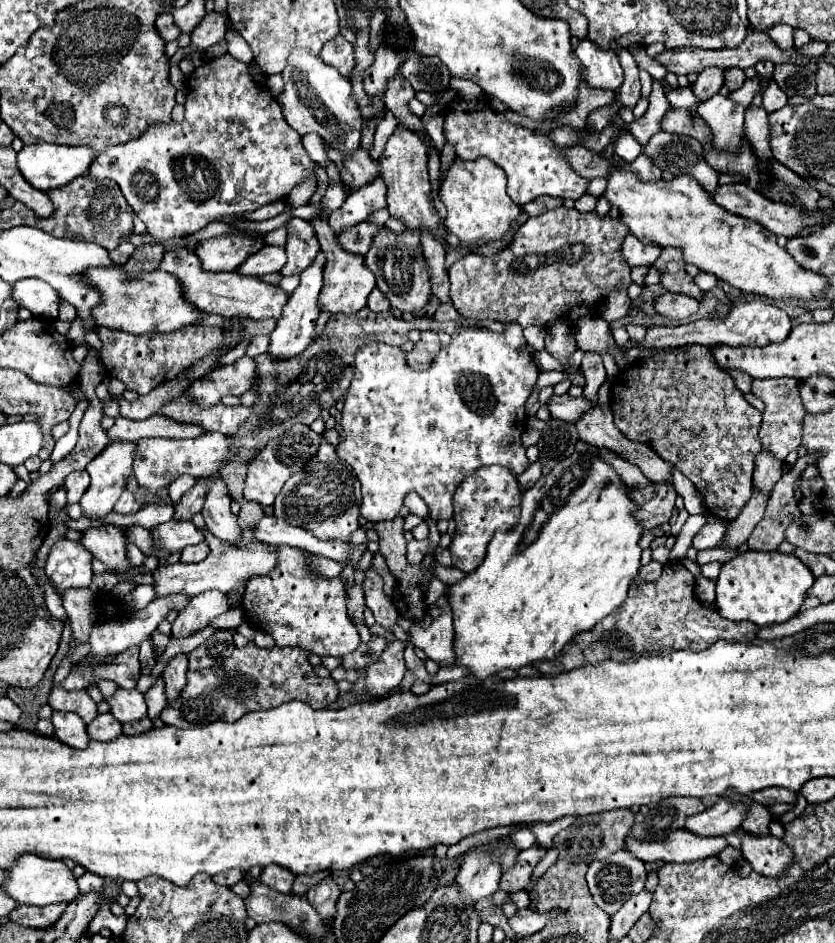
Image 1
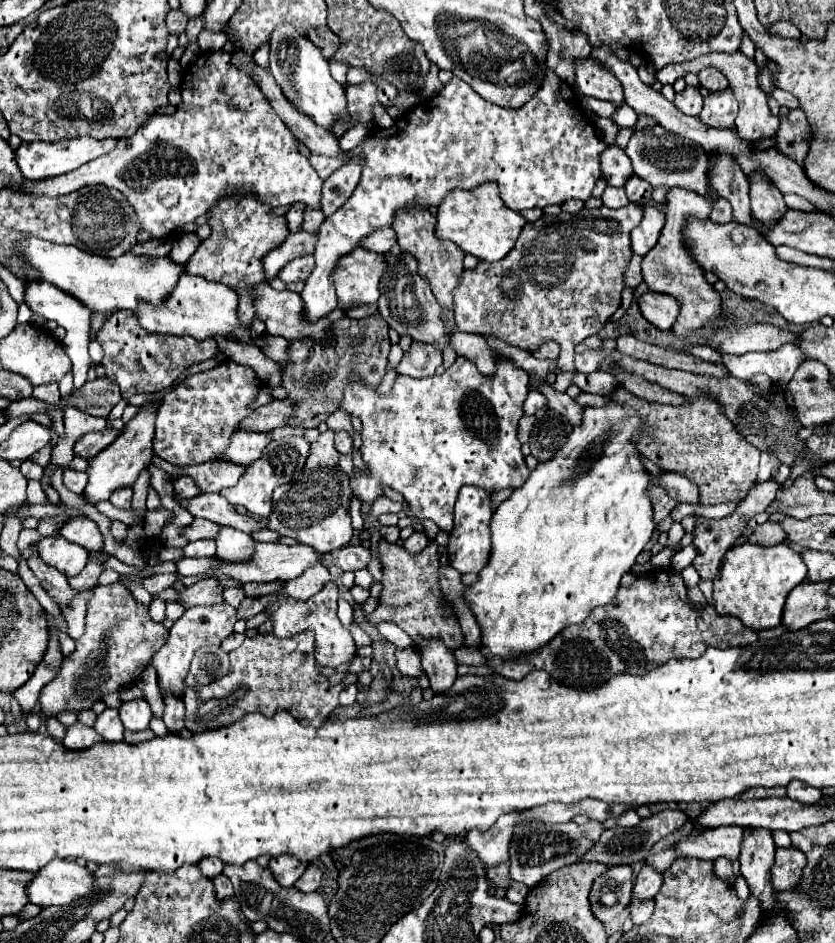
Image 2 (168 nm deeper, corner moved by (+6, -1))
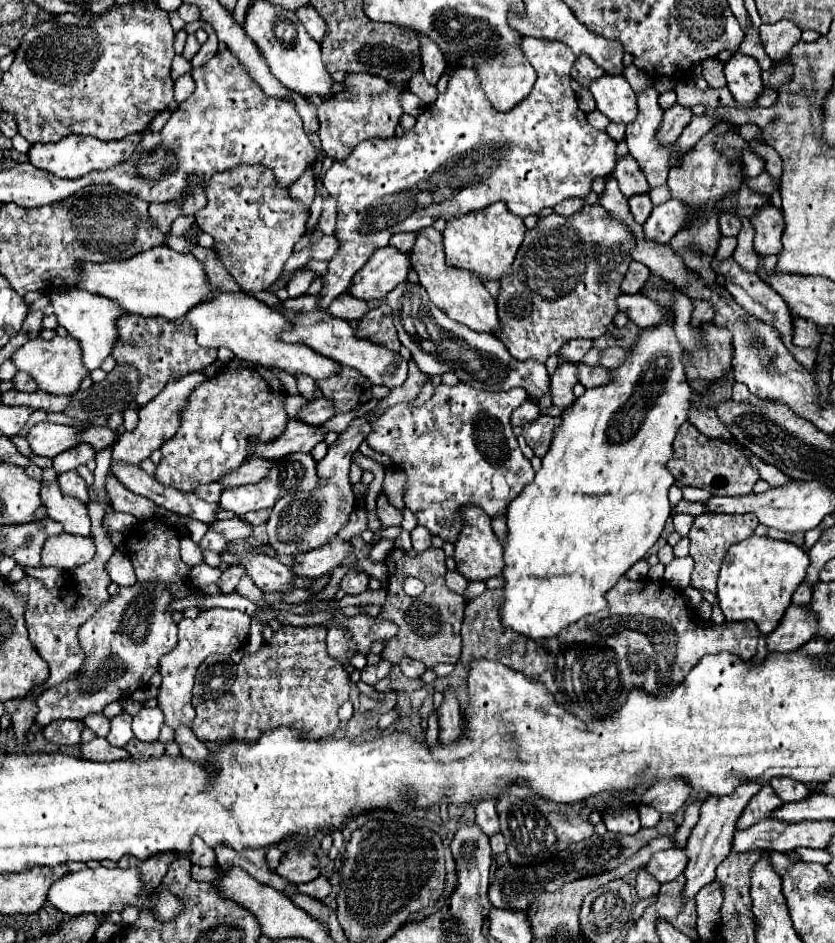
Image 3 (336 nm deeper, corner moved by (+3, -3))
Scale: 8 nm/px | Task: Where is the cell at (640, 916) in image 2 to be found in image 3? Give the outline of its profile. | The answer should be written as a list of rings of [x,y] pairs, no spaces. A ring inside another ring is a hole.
[[[641,869],[639,875],[637,875],[635,891],[637,891],[639,899],[649,899],[649,897],[655,897],[659,893],[659,885],[649,873],[645,873],[645,869]]]

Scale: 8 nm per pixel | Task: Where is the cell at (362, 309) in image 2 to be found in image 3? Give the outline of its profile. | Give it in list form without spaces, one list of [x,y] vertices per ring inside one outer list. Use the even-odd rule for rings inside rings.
[[[341,293],[341,297],[337,297],[337,301],[333,301],[329,309],[333,317],[341,317],[347,321],[359,321],[367,311],[369,311],[369,305],[349,293]]]

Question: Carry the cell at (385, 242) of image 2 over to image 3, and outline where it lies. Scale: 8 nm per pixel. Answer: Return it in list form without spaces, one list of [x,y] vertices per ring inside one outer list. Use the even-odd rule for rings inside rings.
[[[397,233],[393,235],[393,241],[389,241],[389,245],[393,245],[395,249],[405,249],[405,253],[413,247],[415,243],[415,233]]]

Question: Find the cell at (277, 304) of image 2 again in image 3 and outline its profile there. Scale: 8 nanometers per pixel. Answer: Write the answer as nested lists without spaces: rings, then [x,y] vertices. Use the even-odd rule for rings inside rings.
[[[313,309],[307,313],[299,313],[295,321],[289,321],[291,329],[281,333],[281,341],[285,343],[305,343],[313,351],[341,363],[347,367],[357,369],[361,375],[365,375],[373,385],[387,385],[387,387],[397,387],[401,381],[407,379],[407,361],[399,355],[393,353],[381,345],[375,345],[367,339],[355,337],[355,329],[349,327],[345,319],[337,319],[321,309]]]

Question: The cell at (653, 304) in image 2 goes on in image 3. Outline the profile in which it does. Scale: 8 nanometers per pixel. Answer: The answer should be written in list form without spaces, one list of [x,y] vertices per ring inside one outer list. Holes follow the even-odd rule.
[[[641,293],[619,295],[617,305],[619,305],[619,311],[625,311],[629,315],[629,319],[643,329],[657,327],[657,325],[661,325],[673,317],[673,313],[669,309],[661,307],[659,303],[651,301],[649,297],[643,297]]]

